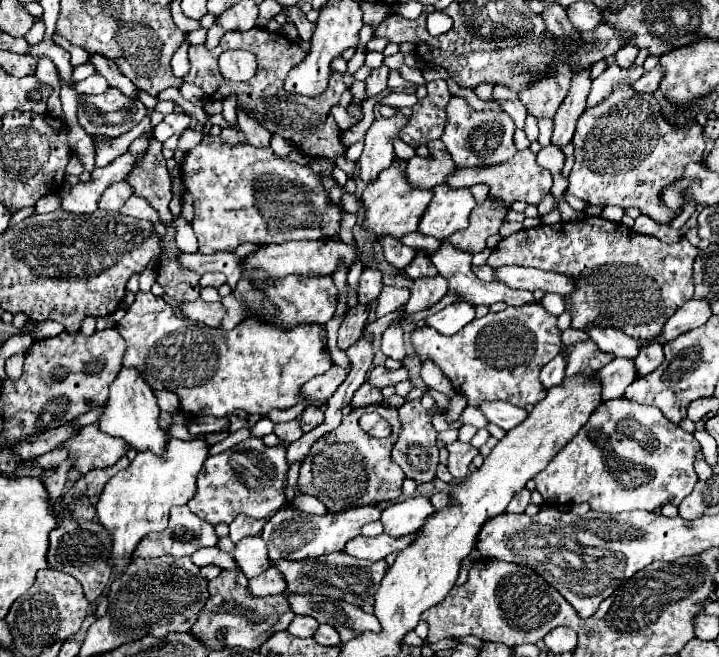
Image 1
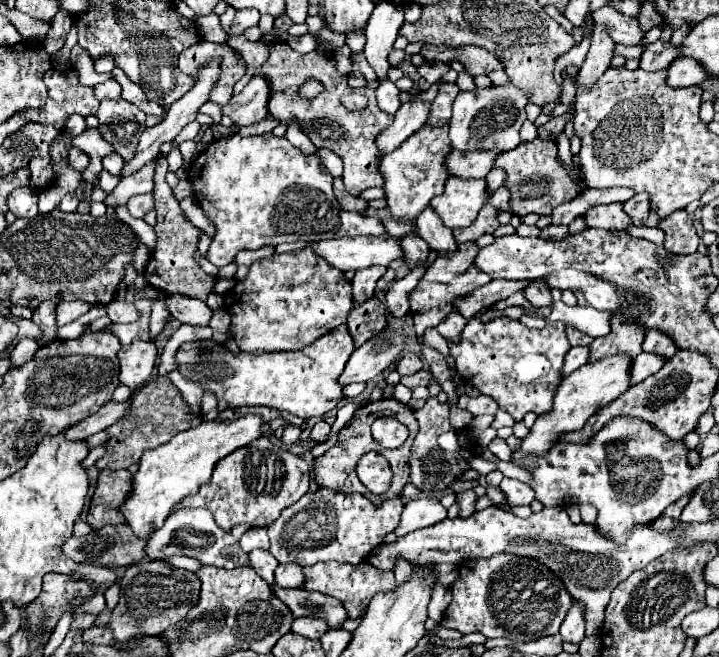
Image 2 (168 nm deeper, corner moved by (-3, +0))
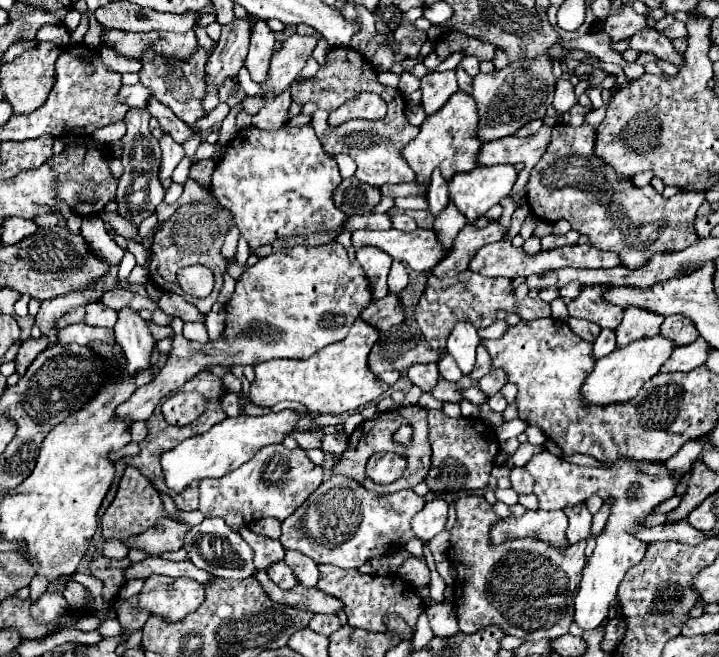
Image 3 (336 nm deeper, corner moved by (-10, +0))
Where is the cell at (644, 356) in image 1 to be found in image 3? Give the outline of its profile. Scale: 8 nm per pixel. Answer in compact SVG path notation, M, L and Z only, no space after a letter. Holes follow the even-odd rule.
M670 315L660 327L662 335L668 335L668 339L676 339L676 345L688 345L698 339L698 331L692 325L692 321L684 315Z

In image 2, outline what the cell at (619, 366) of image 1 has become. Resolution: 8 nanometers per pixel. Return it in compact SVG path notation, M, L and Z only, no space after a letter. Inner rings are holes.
M639 353L637 357L633 357L631 363L631 385L641 383L643 379L647 379L649 375L657 373L663 367L665 359L657 357L657 355L649 355L649 353Z

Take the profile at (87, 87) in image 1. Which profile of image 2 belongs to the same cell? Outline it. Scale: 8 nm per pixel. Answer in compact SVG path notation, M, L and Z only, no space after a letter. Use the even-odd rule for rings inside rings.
M107 79L105 83L99 83L93 87L95 99L103 101L103 99L119 99L121 97L121 87L115 79Z

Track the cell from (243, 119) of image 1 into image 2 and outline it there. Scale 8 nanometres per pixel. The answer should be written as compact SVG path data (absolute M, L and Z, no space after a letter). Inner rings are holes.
M253 77L239 95L233 95L229 103L221 109L223 115L229 115L235 125L253 125L267 117L267 97L269 83L263 77Z

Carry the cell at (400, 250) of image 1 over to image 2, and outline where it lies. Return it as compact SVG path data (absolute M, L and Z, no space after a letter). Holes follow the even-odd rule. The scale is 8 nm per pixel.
M235 133L227 139L213 141L191 163L189 181L205 217L215 225L215 235L211 237L207 259L217 267L229 265L233 261L233 255L243 249L259 249L265 245L279 245L287 241L321 241L387 233L381 219L361 213L349 213L339 207L331 187L333 177L321 167L321 161L315 155L303 155L287 139L277 139L271 133L251 137L241 137L239 133Z

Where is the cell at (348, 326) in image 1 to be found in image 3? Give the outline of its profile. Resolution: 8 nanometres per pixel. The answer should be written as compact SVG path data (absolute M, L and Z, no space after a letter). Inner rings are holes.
M388 293L384 299L372 301L360 315L366 323L372 323L380 331L388 331L388 327L404 321L404 309L398 295Z

